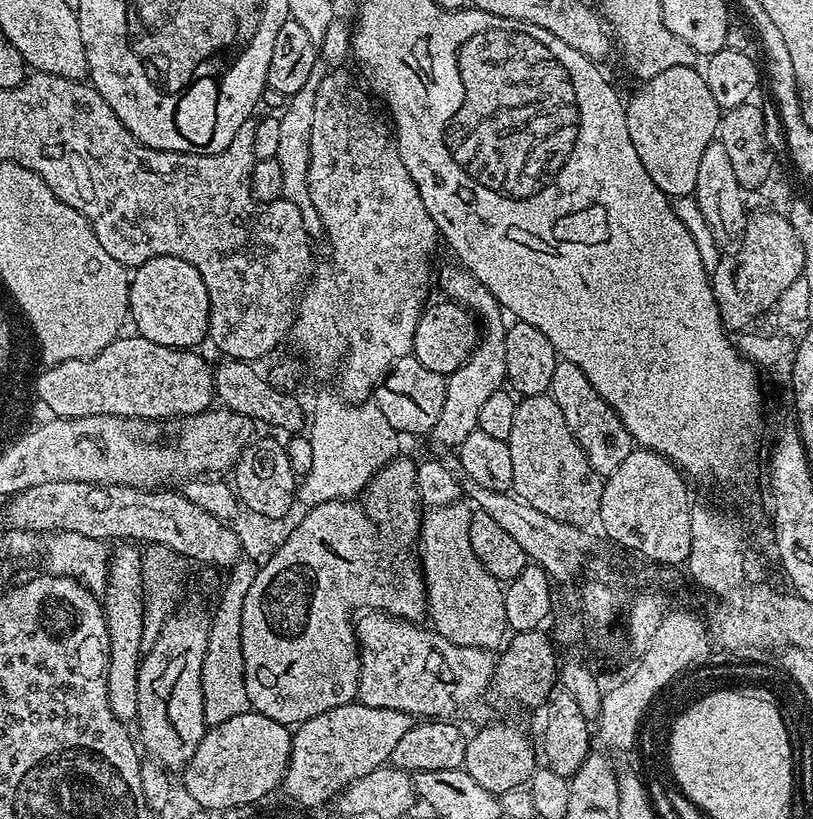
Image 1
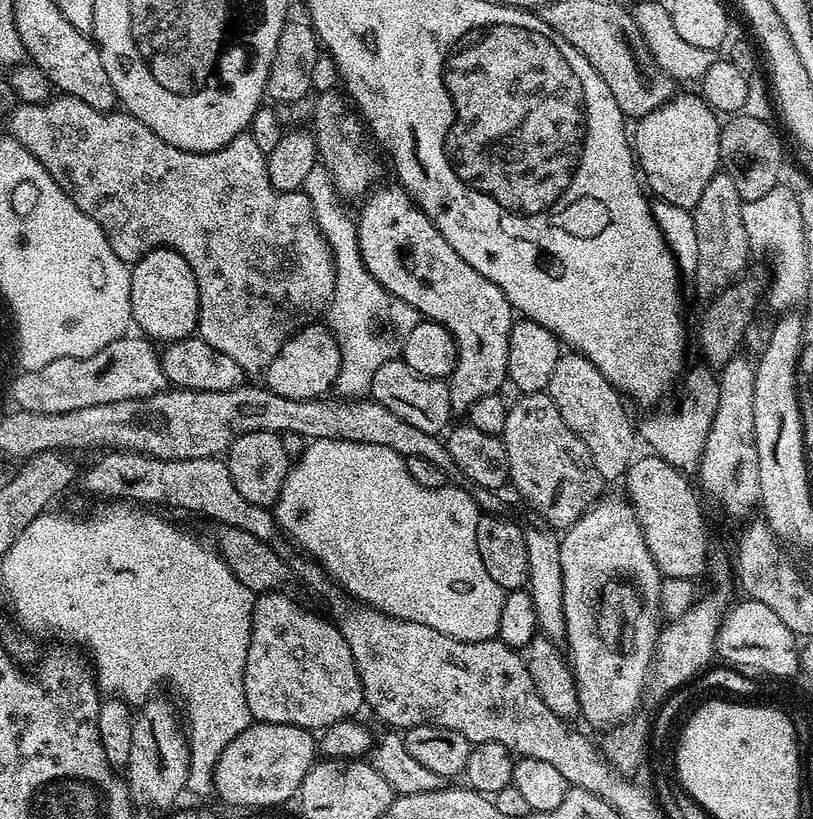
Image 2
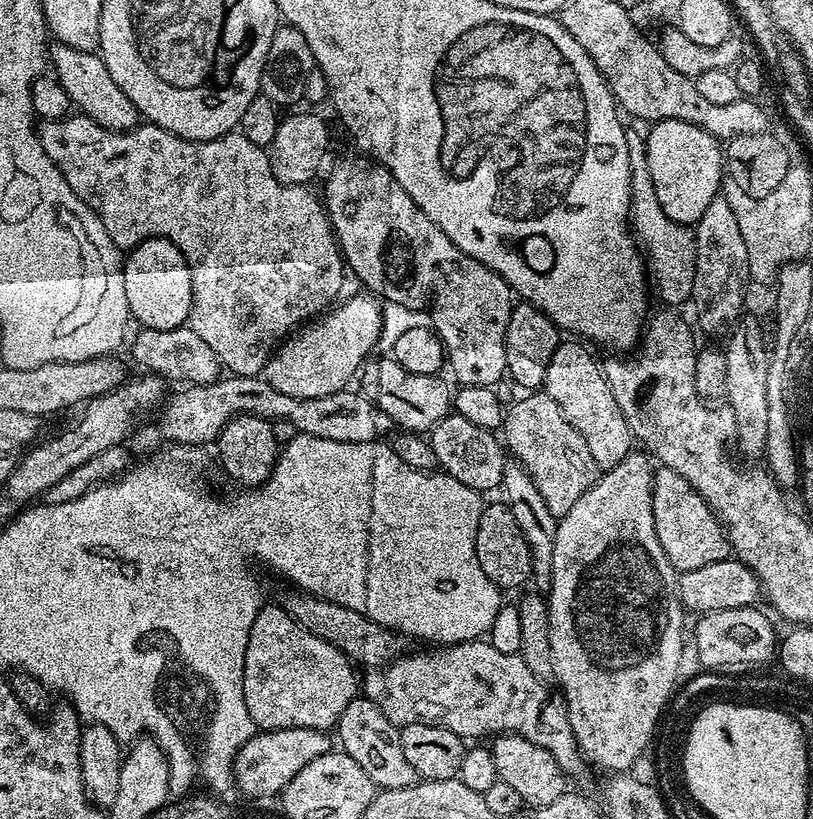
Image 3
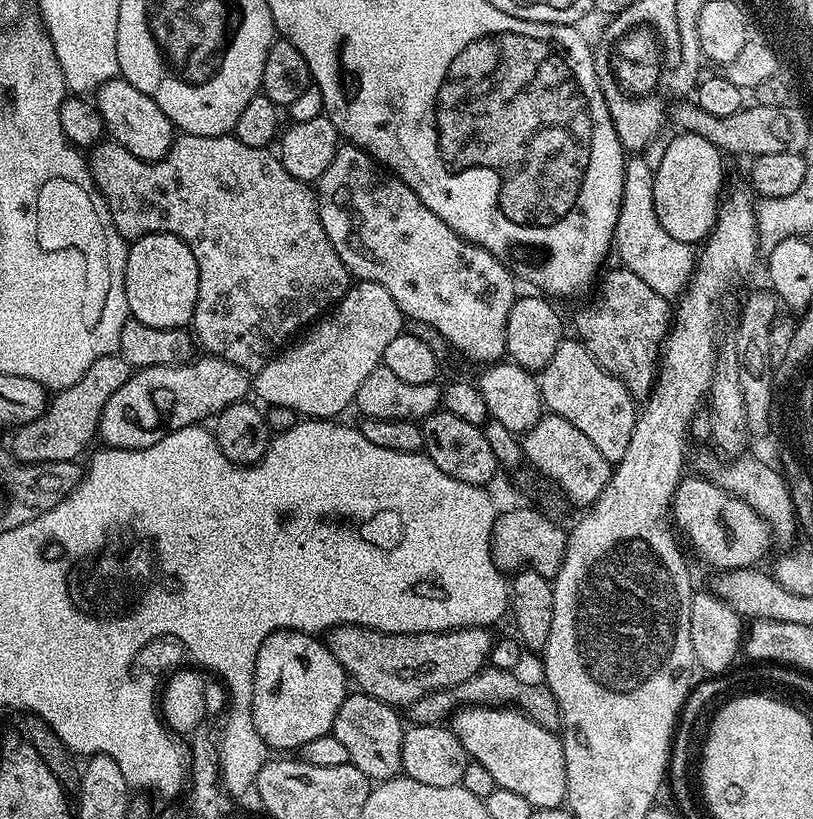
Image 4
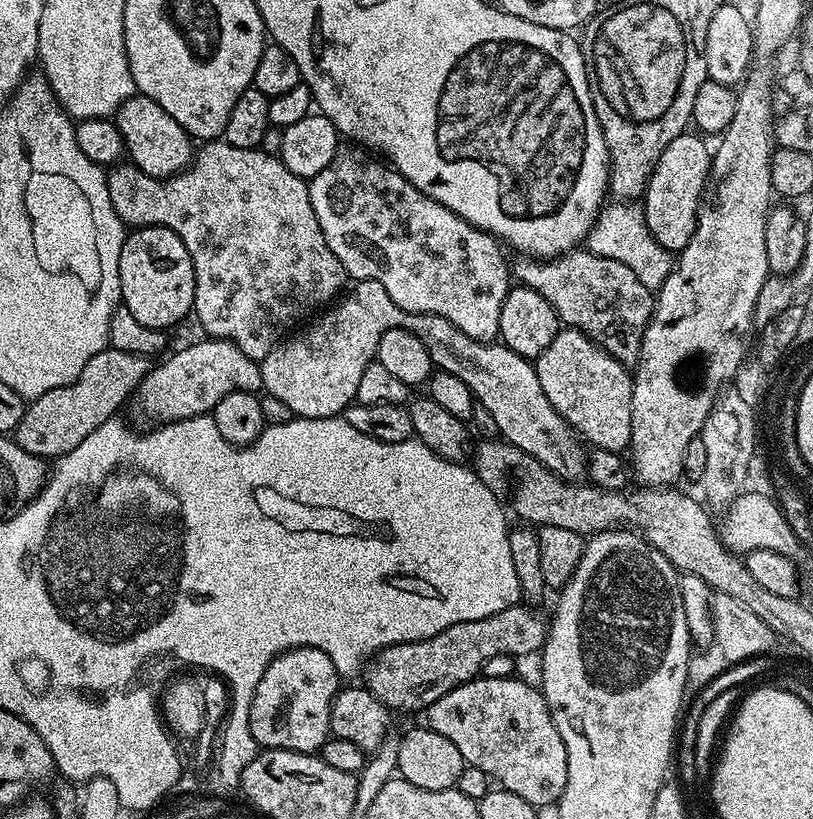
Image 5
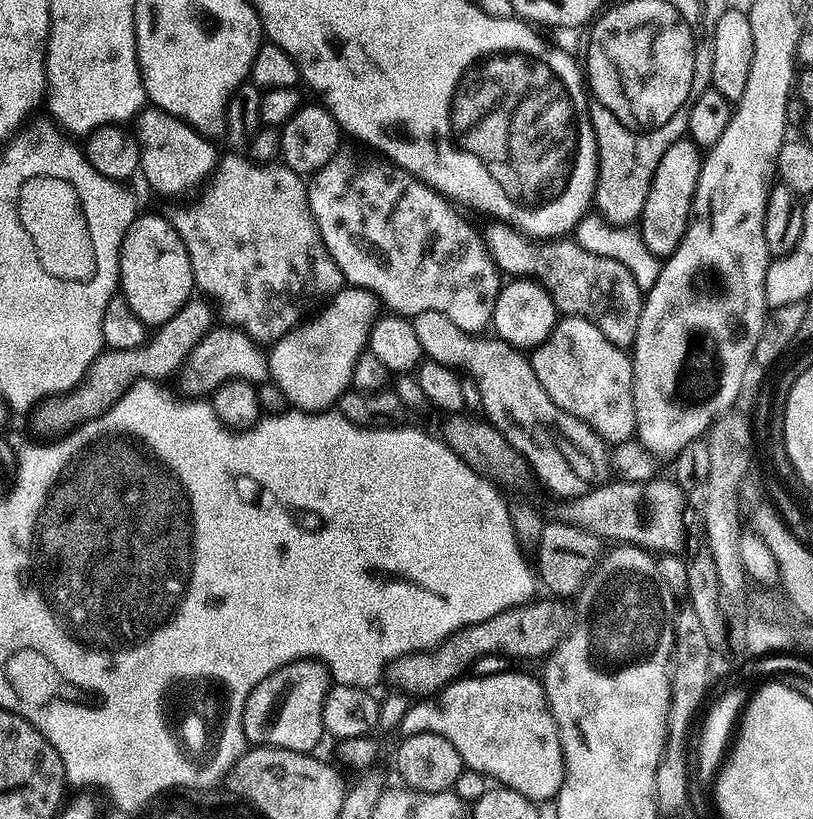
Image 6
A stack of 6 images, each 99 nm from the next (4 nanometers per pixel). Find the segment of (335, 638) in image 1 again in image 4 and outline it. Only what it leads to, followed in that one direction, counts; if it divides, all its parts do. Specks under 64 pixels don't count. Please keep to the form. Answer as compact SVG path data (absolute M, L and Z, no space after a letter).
M271 632L262 642L256 655L254 670L254 690L252 691L252 728L261 736L269 749L296 748L303 749L305 744L314 742L314 738L322 738L331 733L334 726L334 714L338 714L338 706L342 706L345 696L350 691L350 681L344 667L330 654L327 643L323 639L306 632Z

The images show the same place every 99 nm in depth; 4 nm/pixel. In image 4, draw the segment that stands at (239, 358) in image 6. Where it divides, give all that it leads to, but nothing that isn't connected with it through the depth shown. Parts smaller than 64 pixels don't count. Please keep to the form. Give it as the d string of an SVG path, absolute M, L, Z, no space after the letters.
M204 354L201 357L201 360L193 358L186 364L150 366L133 371L122 390L118 390L110 402L106 402L106 410L102 410L99 443L125 452L141 452L146 446L154 446L154 442L171 436L178 430L199 425L208 415L215 418L230 405L241 403L247 397L244 395L250 392L249 373L216 356Z

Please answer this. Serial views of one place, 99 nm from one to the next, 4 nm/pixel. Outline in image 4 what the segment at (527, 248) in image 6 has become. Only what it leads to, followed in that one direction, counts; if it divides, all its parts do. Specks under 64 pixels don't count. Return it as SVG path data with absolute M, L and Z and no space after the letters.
M616 266L613 272L605 271L600 284L600 297L593 304L576 312L576 332L580 343L590 350L594 362L618 378L633 398L647 397L658 375L658 365L664 341L674 319L673 305L662 294L657 294L638 274L629 268Z

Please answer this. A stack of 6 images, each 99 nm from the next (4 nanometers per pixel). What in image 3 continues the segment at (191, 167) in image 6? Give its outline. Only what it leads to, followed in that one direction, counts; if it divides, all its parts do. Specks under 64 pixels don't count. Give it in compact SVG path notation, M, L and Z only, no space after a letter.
M56 42L53 45L50 48L50 68L57 72L53 72L54 79L62 86L62 90L66 90L73 105L83 115L98 122L98 126L112 131L127 131L137 127L138 113L134 102L130 102L130 98L122 94L122 86L110 78L110 70L106 70L103 56L95 51L83 52L69 44Z

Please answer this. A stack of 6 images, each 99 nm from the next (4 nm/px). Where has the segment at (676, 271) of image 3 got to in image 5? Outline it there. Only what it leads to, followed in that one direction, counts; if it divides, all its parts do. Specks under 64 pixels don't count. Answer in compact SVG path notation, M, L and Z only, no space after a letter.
M636 202L609 203L588 231L586 248L587 251L599 256L614 258L614 262L622 262L622 266L630 266L630 270L638 274L638 282L653 290L661 288L674 267L673 253L667 252L656 241L654 234L650 234L650 226L646 226L644 209Z

